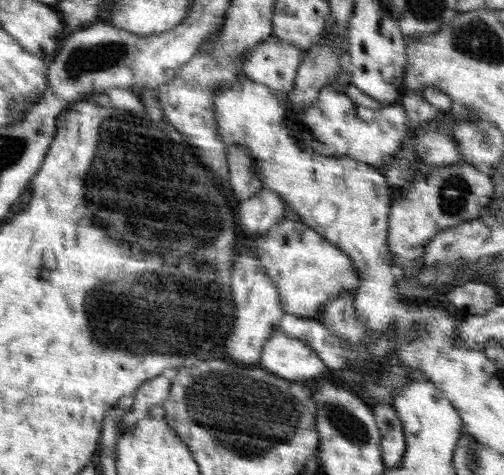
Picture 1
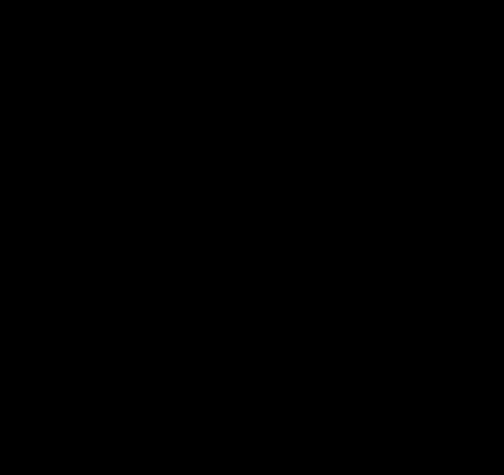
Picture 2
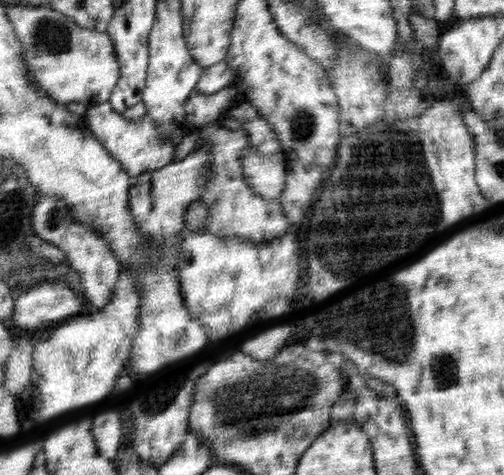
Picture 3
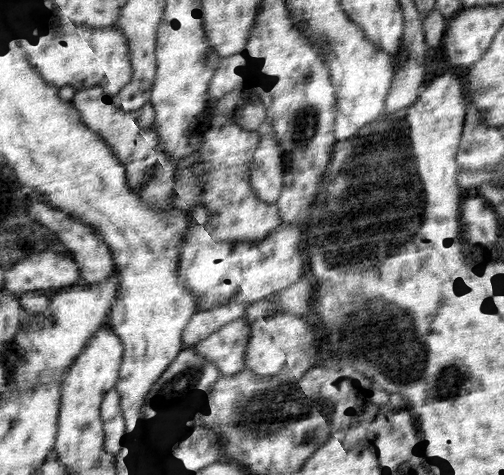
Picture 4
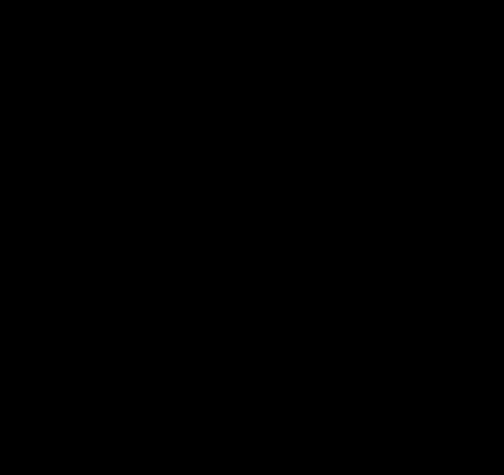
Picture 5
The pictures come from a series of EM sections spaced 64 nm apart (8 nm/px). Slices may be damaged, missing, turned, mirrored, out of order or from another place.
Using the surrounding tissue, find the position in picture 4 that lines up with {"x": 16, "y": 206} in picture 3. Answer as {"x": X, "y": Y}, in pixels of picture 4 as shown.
{"x": 0, "y": 190}

